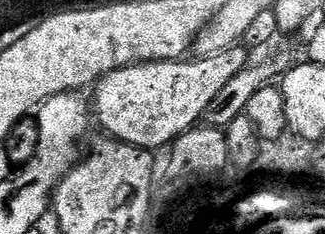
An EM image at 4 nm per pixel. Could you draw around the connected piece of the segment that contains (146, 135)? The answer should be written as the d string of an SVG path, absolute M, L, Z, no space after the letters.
M234 46L217 52L214 56L198 58L182 58L179 60L147 60L140 64L132 64L126 68L115 70L97 81L92 93L91 104L95 109L95 120L106 128L108 135L114 140L121 140L136 148L158 150L166 144L172 145L182 134L193 128L204 117L207 106L223 91L227 82L235 78L250 63L250 53L244 47Z

